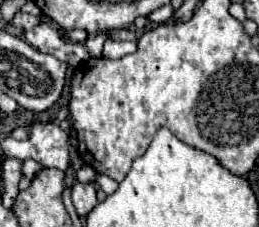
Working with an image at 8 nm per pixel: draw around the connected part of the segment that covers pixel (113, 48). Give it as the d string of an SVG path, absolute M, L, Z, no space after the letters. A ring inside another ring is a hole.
M107 40L103 46L105 58L121 58L127 54L133 54L137 50L137 42L119 42L119 40Z

